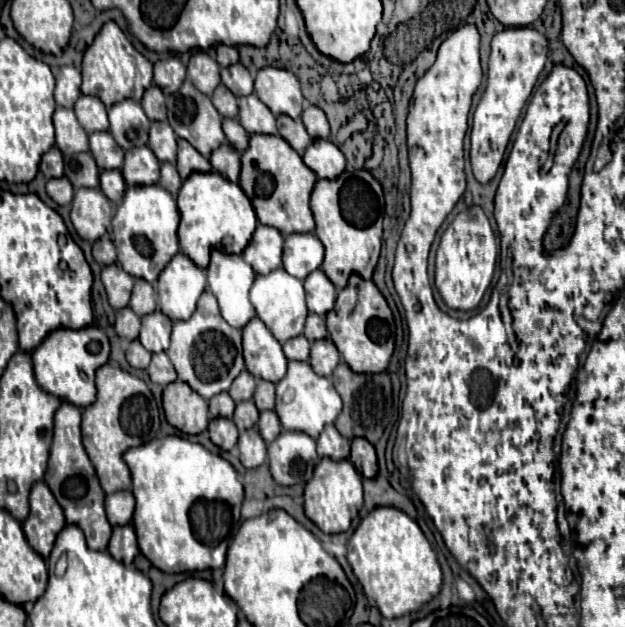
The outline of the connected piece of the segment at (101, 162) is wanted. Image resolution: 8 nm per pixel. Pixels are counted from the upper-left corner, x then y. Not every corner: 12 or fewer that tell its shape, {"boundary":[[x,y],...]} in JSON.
{"boundary":[[110,132],[90,136],[90,152],[100,170],[122,168],[124,150]]}

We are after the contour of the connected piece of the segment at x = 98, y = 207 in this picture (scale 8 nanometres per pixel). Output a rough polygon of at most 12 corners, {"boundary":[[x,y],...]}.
{"boundary":[[78,188],[70,218],[94,242],[112,222],[110,200],[98,188]]}

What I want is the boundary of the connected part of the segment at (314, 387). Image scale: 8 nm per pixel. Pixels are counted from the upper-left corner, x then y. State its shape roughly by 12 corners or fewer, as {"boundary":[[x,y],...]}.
{"boundary":[[308,362],[276,384],[284,430],[318,438],[342,412],[332,380]]}

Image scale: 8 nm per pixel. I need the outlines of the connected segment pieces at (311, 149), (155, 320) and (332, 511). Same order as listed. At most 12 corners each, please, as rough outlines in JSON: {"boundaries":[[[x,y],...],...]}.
{"boundaries":[[[314,140],[304,164],[324,180],[346,170],[346,158],[330,140]],[[160,310],[142,318],[140,342],[152,354],[170,346],[172,320]],[[322,458],[304,488],[306,516],[324,532],[352,526],[362,476]]]}

